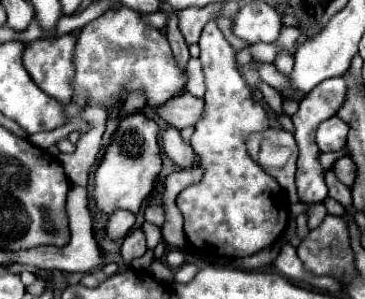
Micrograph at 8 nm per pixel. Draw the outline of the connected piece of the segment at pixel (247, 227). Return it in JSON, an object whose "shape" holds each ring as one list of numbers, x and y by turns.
{"shape":[[210,20,204,26,198,46,200,46,200,62,202,62,204,76,206,76,206,96,204,96,206,110,204,110,204,118,196,124,190,144,200,158,200,166,204,168,204,176,198,184,190,184,188,188,184,188,178,194,176,204,184,216,184,234,188,240,210,242,226,256,252,256,252,254,260,252,262,248,272,246,282,236,282,232,288,224,286,192,280,188,280,184,270,174,266,174,248,156,246,146,244,146,244,138,250,132,264,130,270,126,268,114,262,108,262,104,252,96,248,84,240,76,238,64,236,64,236,54,234,54,232,46,228,44,228,40,224,38,222,30,218,28,216,20]]}

